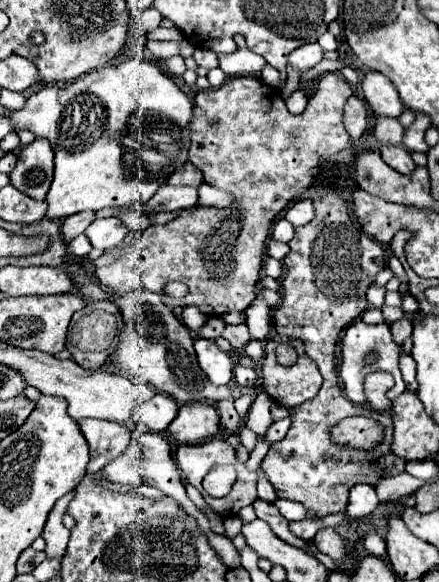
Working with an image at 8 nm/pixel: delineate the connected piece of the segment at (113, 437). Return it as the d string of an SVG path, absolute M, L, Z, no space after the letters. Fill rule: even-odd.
M80 419L78 427L90 447L90 473L100 471L104 463L110 463L112 459L122 455L130 443L130 429L112 421Z

